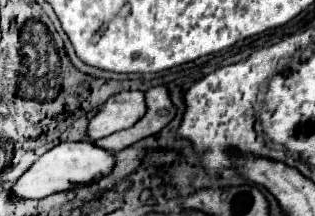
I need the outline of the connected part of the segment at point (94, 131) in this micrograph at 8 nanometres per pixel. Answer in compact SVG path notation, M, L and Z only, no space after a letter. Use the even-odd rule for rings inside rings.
M119 92L109 98L89 122L89 140L95 142L113 132L131 128L145 116L145 92Z

